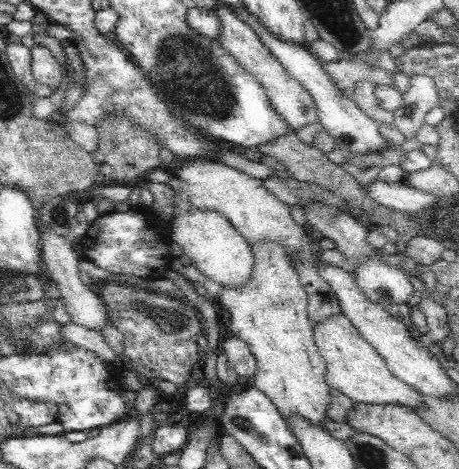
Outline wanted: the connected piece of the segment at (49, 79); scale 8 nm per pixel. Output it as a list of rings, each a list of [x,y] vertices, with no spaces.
[[[38,45],[31,49],[31,71],[38,84],[50,86],[53,92],[60,88],[64,78],[62,66],[58,64],[52,52]]]

